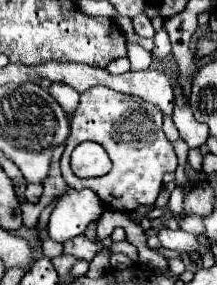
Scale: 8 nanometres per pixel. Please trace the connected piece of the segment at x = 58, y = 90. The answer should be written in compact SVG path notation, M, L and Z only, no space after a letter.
M53 83L49 87L49 93L65 109L67 115L75 113L75 109L79 105L79 93L71 85L67 85L67 83Z

